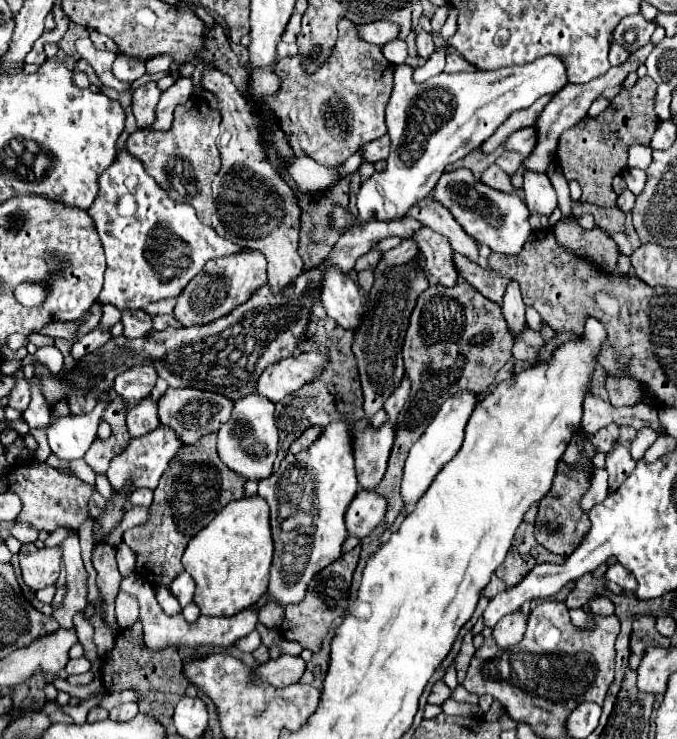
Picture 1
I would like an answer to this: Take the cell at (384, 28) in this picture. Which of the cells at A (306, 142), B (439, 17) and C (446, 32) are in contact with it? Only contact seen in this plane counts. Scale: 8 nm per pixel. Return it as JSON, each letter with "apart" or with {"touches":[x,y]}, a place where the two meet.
{"A":{"touches":[366,40]},"B":"apart","C":"apart"}

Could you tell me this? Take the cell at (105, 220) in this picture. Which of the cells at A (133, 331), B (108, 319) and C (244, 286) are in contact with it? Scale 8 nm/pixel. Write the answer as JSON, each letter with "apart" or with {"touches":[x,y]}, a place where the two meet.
{"A":{"touches":[131,308]},"B":{"touches":[114,306]},"C":{"touches":[205,264]}}

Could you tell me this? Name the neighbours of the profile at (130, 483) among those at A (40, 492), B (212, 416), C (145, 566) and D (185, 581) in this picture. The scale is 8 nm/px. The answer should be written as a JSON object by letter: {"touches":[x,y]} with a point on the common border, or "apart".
{"A":"apart","B":{"touches":[174,432]},"C":{"touches":[167,466]},"D":"apart"}

